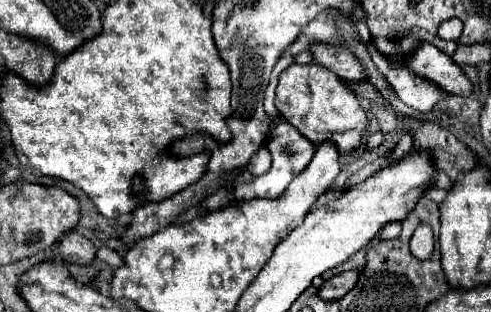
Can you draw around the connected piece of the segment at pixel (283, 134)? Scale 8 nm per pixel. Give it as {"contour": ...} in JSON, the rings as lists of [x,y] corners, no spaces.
{"contour":[[[283,121],[283,123],[277,123],[271,127],[269,135],[267,135],[267,147],[273,155],[273,165],[271,165],[271,171],[261,175],[261,177],[253,177],[249,183],[243,183],[239,187],[233,189],[235,200],[247,201],[247,199],[255,199],[255,197],[265,197],[265,199],[277,199],[281,197],[281,193],[285,191],[285,187],[293,181],[293,177],[297,173],[301,173],[307,163],[311,161],[313,153],[315,153],[315,145],[303,137],[297,129],[293,129],[291,123]]]}

